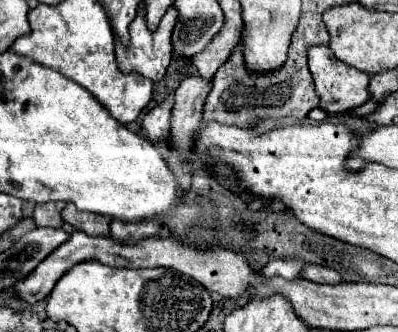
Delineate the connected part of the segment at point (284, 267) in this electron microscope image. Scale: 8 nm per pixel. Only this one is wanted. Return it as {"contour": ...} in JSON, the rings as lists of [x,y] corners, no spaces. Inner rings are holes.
{"contour":[[[271,259],[265,267],[263,267],[263,275],[265,277],[283,277],[283,279],[301,279],[301,269],[303,269],[303,261],[295,261],[295,259]]]}

